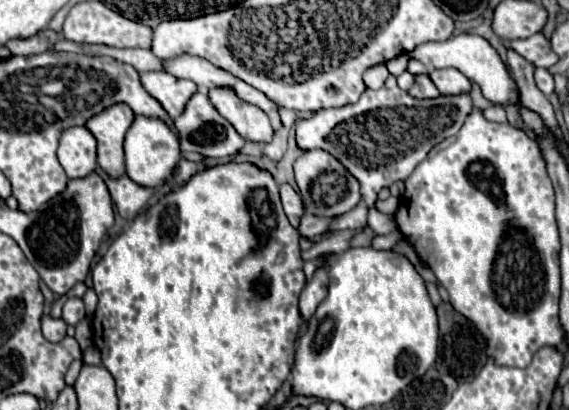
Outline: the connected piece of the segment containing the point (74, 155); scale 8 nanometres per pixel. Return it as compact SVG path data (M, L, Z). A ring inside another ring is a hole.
M70 127L60 137L58 159L70 179L86 177L96 169L96 139L86 127Z

